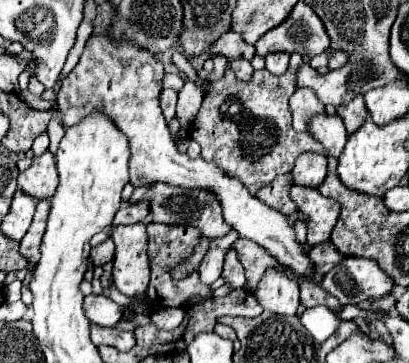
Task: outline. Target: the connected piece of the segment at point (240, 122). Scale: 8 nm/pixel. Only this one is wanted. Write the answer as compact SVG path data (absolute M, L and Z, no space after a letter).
M294 53L290 59L290 67L284 75L276 77L276 75L268 73L266 69L262 69L262 71L254 73L254 79L250 83L238 81L234 71L230 67L226 67L226 71L220 79L214 79L208 83L204 103L190 125L190 137L194 137L200 143L202 157L212 157L212 161L216 161L228 175L232 175L234 179L240 179L250 193L256 193L260 187L268 185L278 175L288 173L300 153L310 151L310 153L326 155L326 149L322 145L318 145L318 141L314 143L314 139L310 135L298 133L292 129L288 99L296 89L294 81L296 81L296 69L300 65L302 65L302 57L298 53Z

